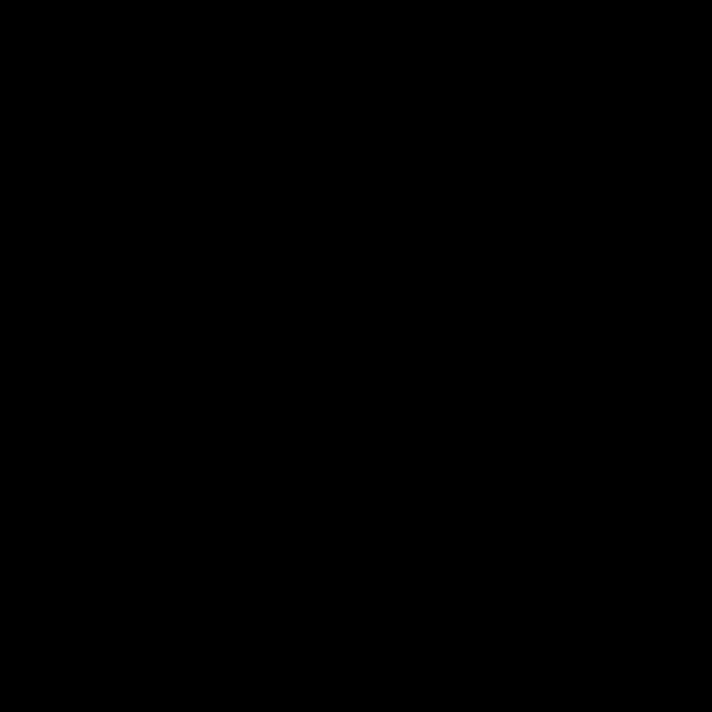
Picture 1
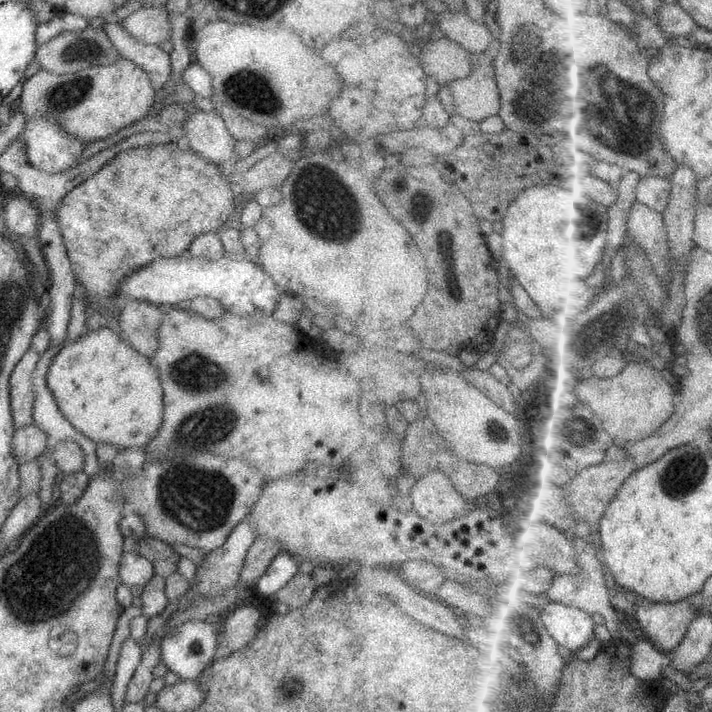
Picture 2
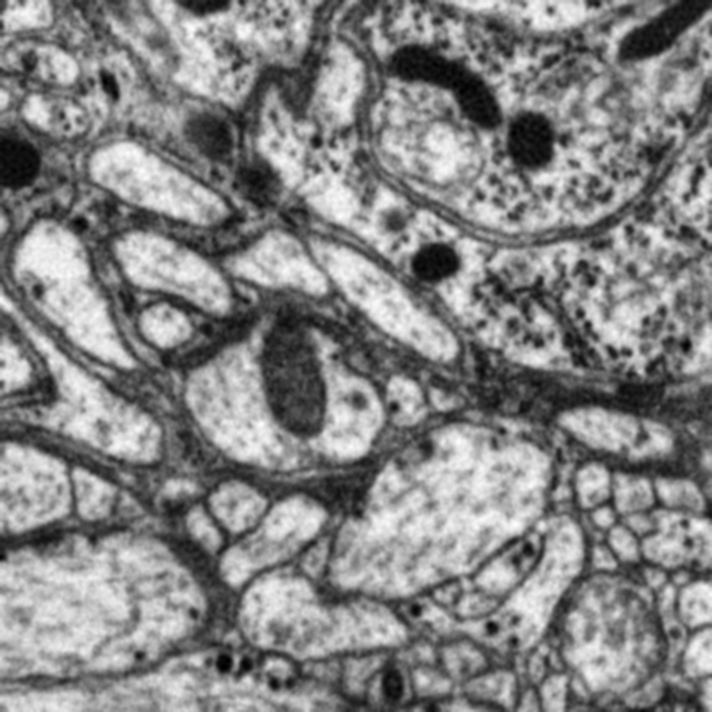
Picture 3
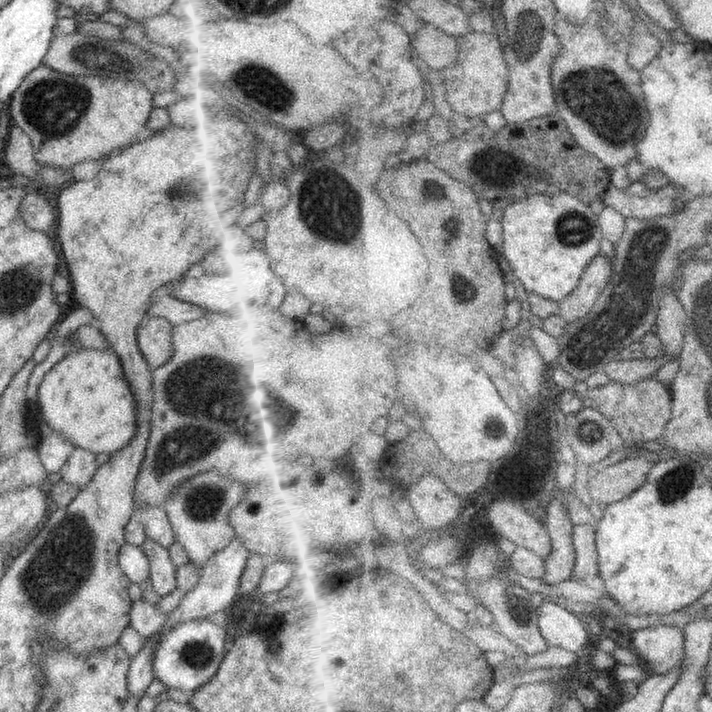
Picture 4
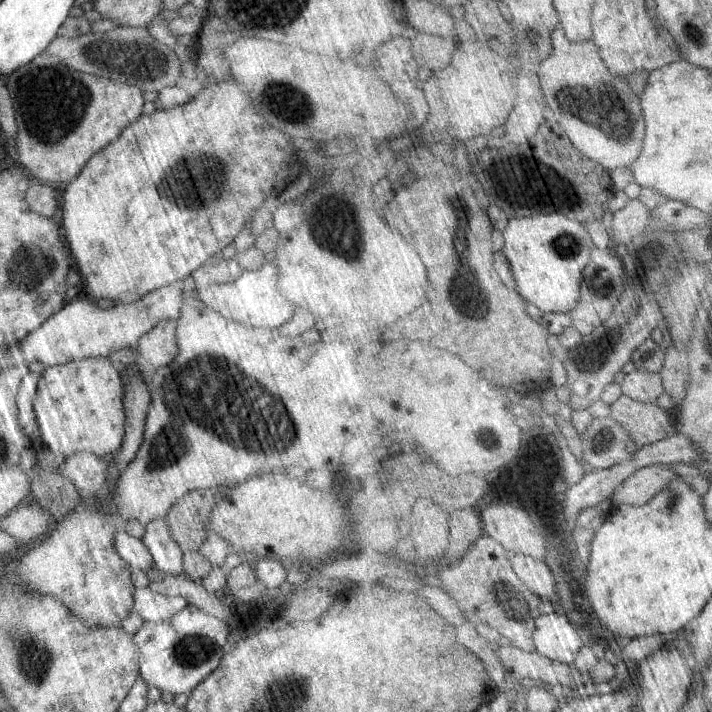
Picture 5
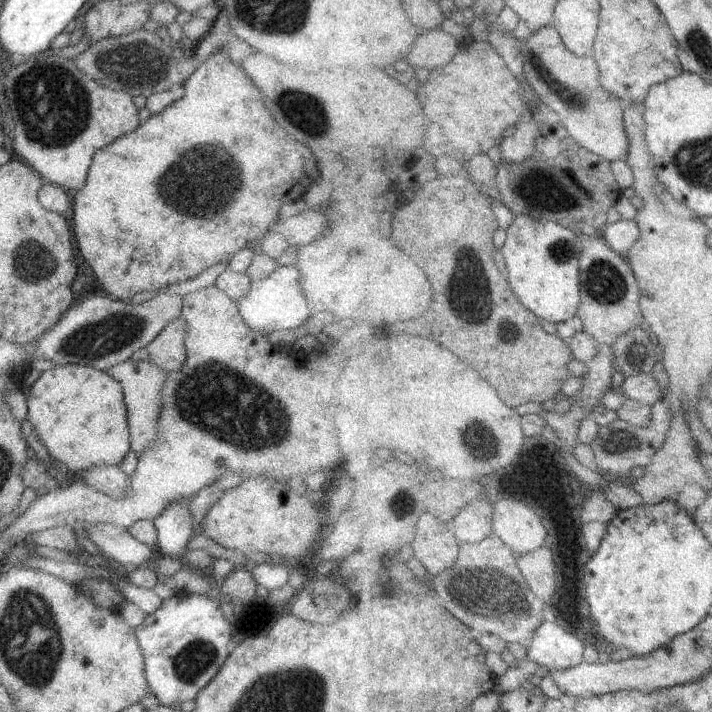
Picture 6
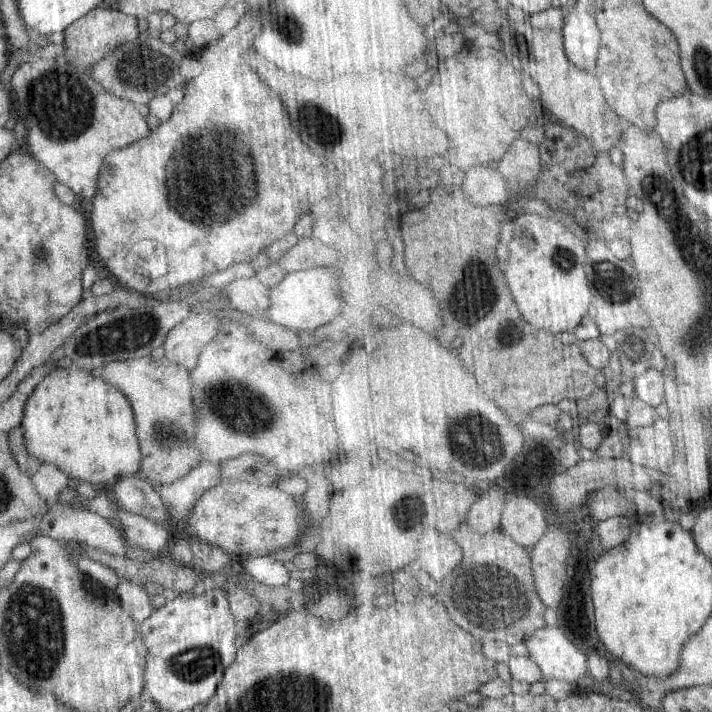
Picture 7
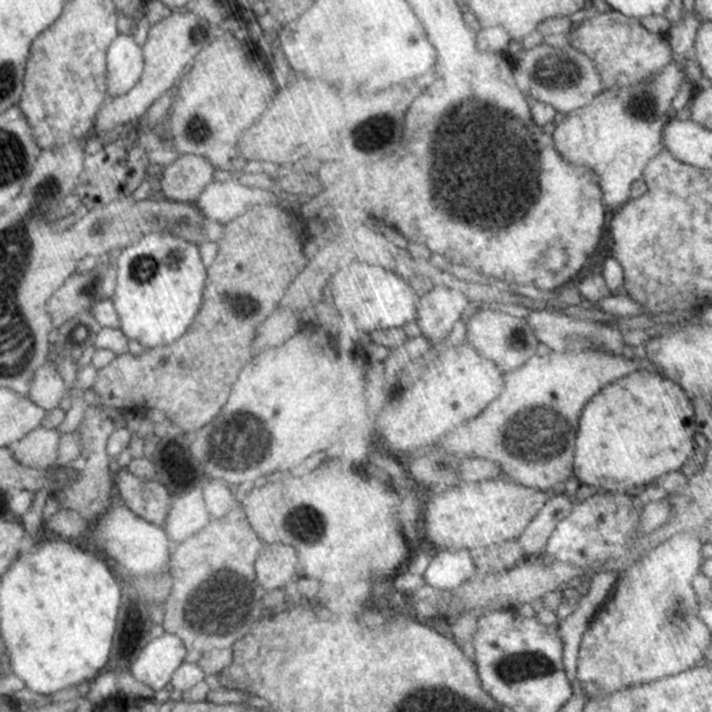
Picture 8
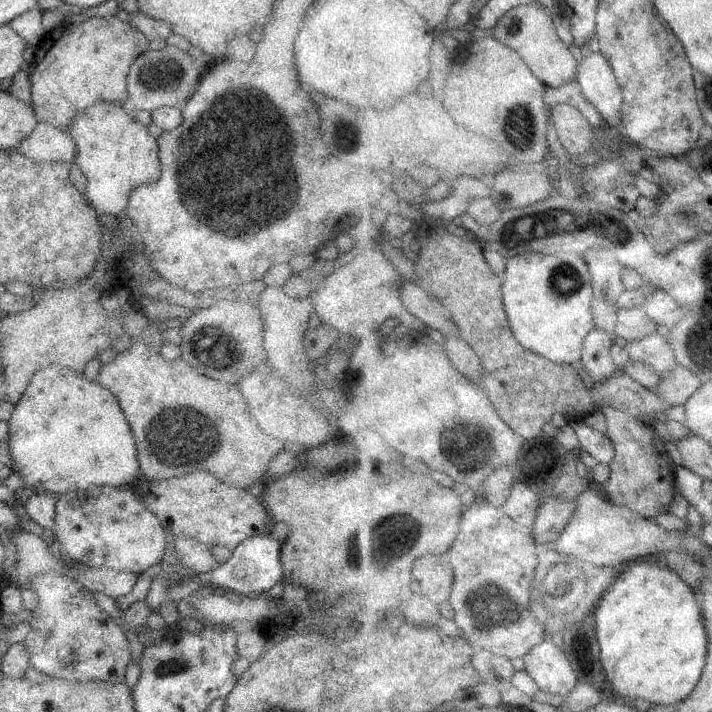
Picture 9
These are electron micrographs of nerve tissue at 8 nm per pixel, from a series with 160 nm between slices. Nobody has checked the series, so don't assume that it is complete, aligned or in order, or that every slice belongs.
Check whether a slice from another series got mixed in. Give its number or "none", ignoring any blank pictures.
3

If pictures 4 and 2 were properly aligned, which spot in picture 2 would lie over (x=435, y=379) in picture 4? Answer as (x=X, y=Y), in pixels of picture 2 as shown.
(x=435, y=392)

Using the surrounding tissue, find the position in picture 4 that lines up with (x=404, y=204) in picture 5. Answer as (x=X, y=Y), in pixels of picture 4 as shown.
(x=403, y=196)

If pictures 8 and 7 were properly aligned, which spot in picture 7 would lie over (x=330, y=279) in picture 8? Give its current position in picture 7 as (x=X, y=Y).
(x=381, y=279)

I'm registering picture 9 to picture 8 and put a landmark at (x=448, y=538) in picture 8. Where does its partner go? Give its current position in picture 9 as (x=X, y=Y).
(x=263, y=538)

